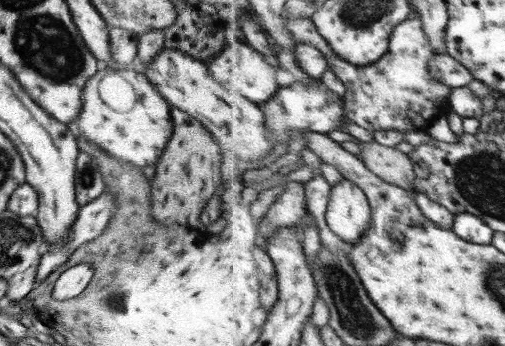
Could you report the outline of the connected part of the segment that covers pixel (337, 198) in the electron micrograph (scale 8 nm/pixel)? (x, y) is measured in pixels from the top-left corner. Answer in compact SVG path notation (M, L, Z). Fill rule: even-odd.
M348 178L334 184L326 217L330 229L352 246L372 226L372 209L368 197L356 182Z

